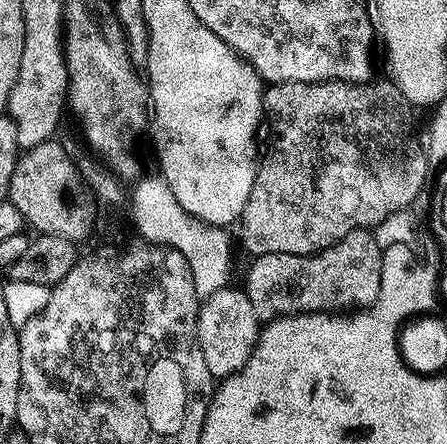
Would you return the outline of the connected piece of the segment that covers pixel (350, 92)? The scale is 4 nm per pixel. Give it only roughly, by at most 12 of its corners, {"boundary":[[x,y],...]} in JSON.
{"boundary":[[392,81],[278,82],[239,219],[314,254],[410,209]]}

